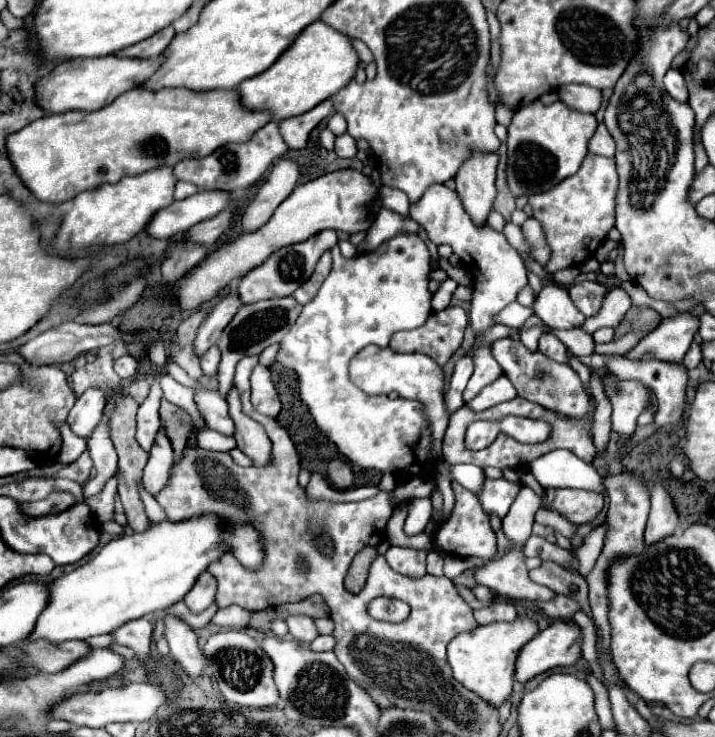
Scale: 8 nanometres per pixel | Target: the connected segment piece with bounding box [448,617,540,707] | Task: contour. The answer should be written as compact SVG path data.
M518 617L514 622L494 622L478 626L476 630L460 633L448 645L448 663L454 671L454 677L470 691L478 693L482 699L490 701L494 707L500 707L502 701L512 693L514 683L514 663L520 649L536 637L538 623L528 617Z

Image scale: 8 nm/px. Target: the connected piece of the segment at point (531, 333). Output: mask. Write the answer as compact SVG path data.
M532 327L531 329L521 333L520 340L530 351L535 352L538 350L539 338L545 331L546 329L543 327Z

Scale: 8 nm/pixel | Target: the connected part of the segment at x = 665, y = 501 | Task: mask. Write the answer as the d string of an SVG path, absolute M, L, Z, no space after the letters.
M656 481L650 491L652 509L646 525L646 543L656 543L656 539L664 539L664 535L672 535L678 525L678 513L668 489Z

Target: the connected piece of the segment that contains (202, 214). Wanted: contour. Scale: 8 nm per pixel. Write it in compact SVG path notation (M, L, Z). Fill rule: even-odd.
M198 191L184 201L174 201L152 217L148 233L156 239L172 239L176 233L222 213L230 205L232 197L236 195L230 191Z

